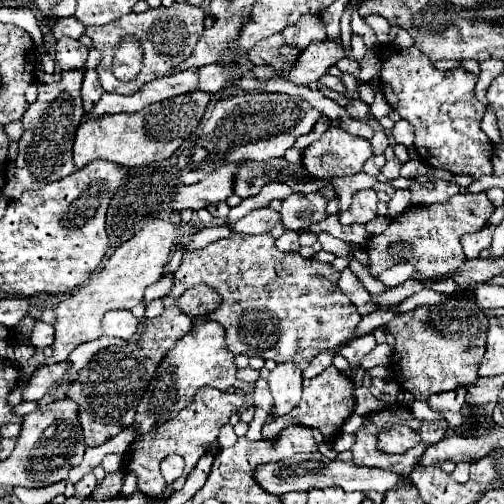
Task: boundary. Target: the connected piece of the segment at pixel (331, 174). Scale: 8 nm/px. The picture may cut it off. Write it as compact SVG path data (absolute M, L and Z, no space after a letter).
M331 126L331 130L327 130L323 134L323 138L319 138L317 142L313 142L309 148L303 150L303 166L315 182L323 184L323 188L319 188L319 192L327 200L337 200L339 196L333 188L333 178L345 178L345 176L361 172L365 160L371 158L371 156L373 156L373 150L371 150L371 142L367 138L353 136L339 126Z

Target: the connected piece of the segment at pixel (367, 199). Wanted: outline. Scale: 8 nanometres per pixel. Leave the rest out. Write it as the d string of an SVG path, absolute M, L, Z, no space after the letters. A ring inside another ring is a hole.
M359 190L353 196L351 208L339 216L341 224L367 224L377 216L377 194L375 190Z

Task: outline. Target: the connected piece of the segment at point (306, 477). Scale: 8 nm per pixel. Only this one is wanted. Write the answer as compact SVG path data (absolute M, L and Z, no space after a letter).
M311 452L311 454L295 454L293 458L259 466L255 470L255 478L263 490L271 494L287 494L293 490L311 490L311 488L329 488L329 486L341 486L343 490L361 490L361 492L369 492L369 490L387 492L393 490L403 476L379 468L355 466L353 462L323 460L321 452Z

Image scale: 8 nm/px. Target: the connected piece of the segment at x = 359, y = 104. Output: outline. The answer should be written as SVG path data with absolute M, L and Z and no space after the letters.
M353 98L353 100L347 104L347 112L349 112L353 118L357 118L357 120L367 120L369 110L371 110L369 104L363 102L363 100L359 100L359 98Z

